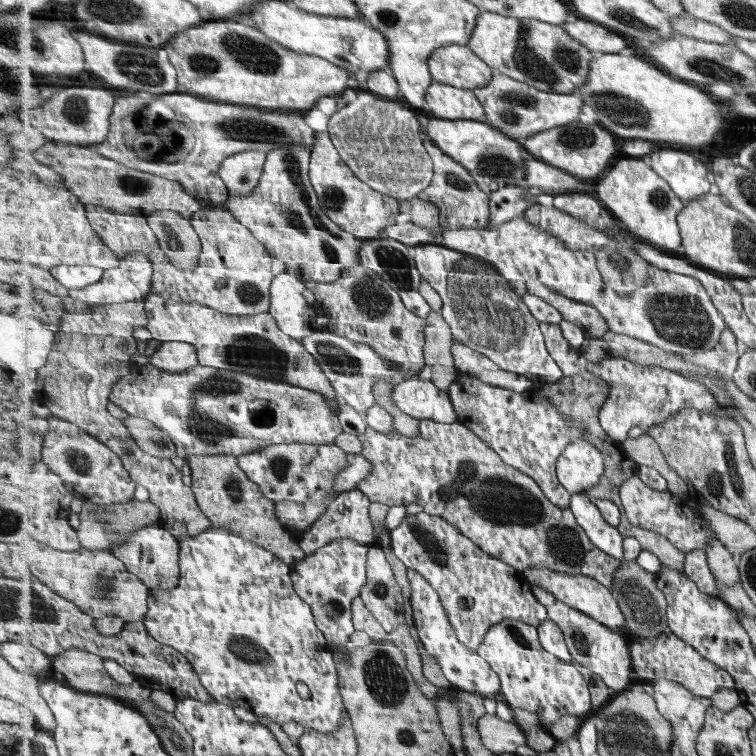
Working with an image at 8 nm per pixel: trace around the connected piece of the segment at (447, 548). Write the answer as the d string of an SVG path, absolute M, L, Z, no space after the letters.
M425 511L406 514L390 538L397 558L411 570L421 572L440 594L459 640L473 652L484 643L489 628L505 619L521 620L537 628L548 619L548 608L536 598L524 573L485 552L443 516Z

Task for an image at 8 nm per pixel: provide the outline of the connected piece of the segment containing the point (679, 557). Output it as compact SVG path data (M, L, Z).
M626 514L621 517L621 524L618 528L624 538L633 536L633 538L639 539L642 548L656 555L662 564L667 564L673 570L684 572L686 554L681 552L681 549L677 548L668 537L655 531L639 530L629 521Z

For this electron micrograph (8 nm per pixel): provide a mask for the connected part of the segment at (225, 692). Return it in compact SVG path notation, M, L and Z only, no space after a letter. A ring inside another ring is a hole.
M209 528L203 534L197 536L181 536L181 574L179 586L175 589L151 589L149 596L149 610L144 620L147 625L147 631L151 636L155 637L159 642L176 648L189 659L193 664L193 668L198 672L202 686L207 692L215 698L217 703L227 704L231 708L245 708L254 712L257 716L267 716L277 724L285 724L285 722L298 722L304 728L311 728L323 734L333 734L341 728L343 724L343 712L345 712L345 704L341 698L341 688L339 688L339 671L337 664L333 658L334 651L327 643L326 636L316 625L316 620L310 604L307 604L303 598L295 590L293 584L292 572L293 566L287 564L283 559L269 551L265 547L253 544L252 541L244 542L243 538L237 536L226 528ZM305 684L310 688L311 696L306 699L300 695L298 687Z

